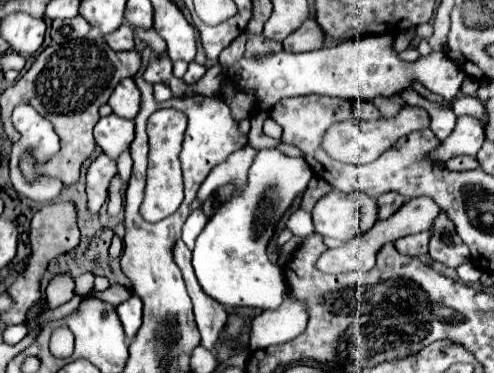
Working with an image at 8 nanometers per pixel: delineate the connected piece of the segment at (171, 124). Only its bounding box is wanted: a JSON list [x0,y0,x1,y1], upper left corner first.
[140,109,188,223]

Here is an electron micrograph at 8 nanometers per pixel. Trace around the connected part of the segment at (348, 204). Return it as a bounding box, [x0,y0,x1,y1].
[312,191,378,241]

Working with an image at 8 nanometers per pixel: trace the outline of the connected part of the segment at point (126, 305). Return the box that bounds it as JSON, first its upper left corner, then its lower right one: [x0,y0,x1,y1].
[116,295,142,339]

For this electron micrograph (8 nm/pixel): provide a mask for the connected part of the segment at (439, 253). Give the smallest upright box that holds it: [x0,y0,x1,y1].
[430,211,470,267]

